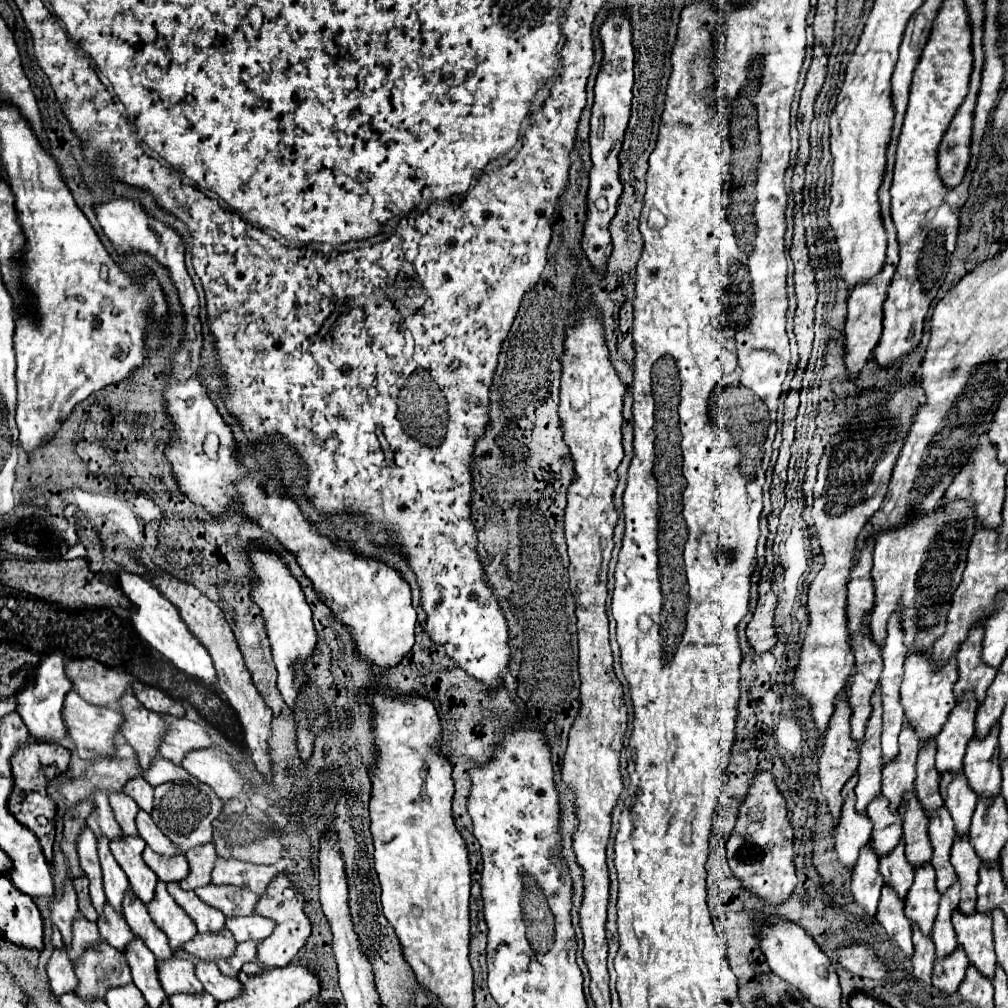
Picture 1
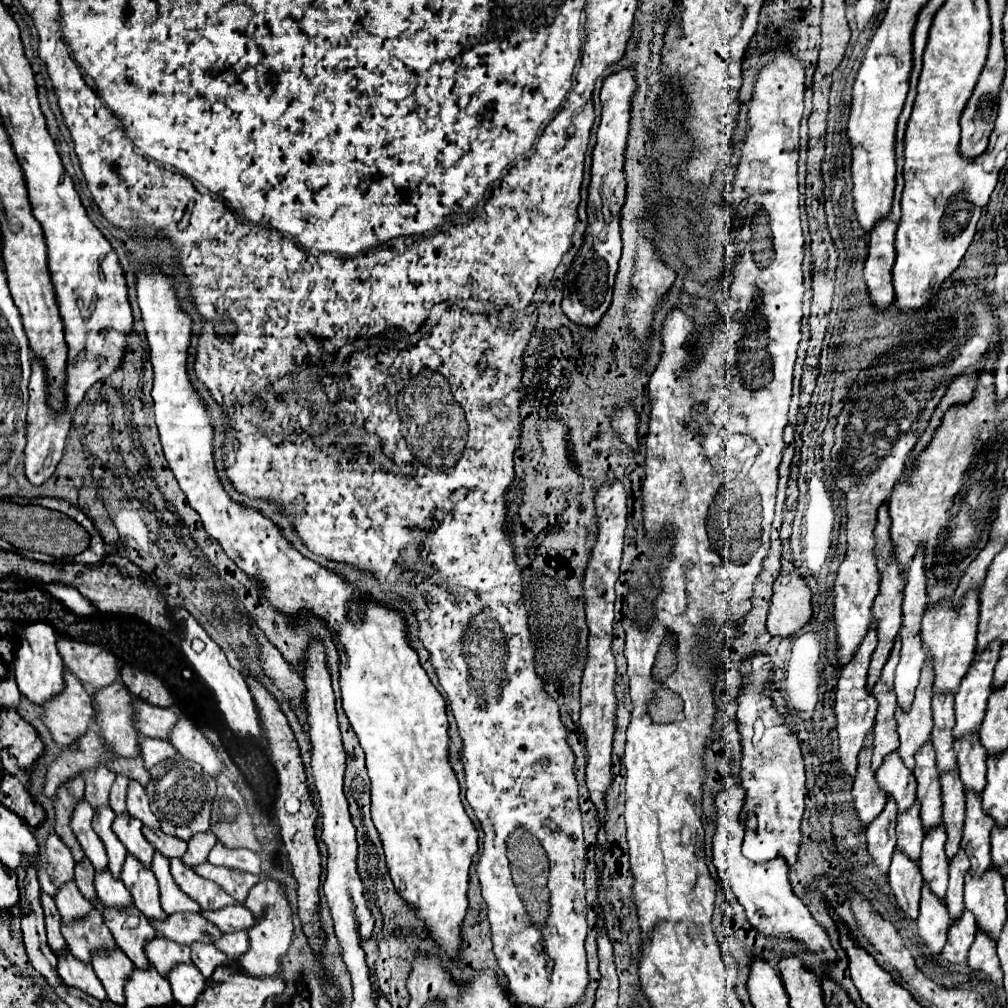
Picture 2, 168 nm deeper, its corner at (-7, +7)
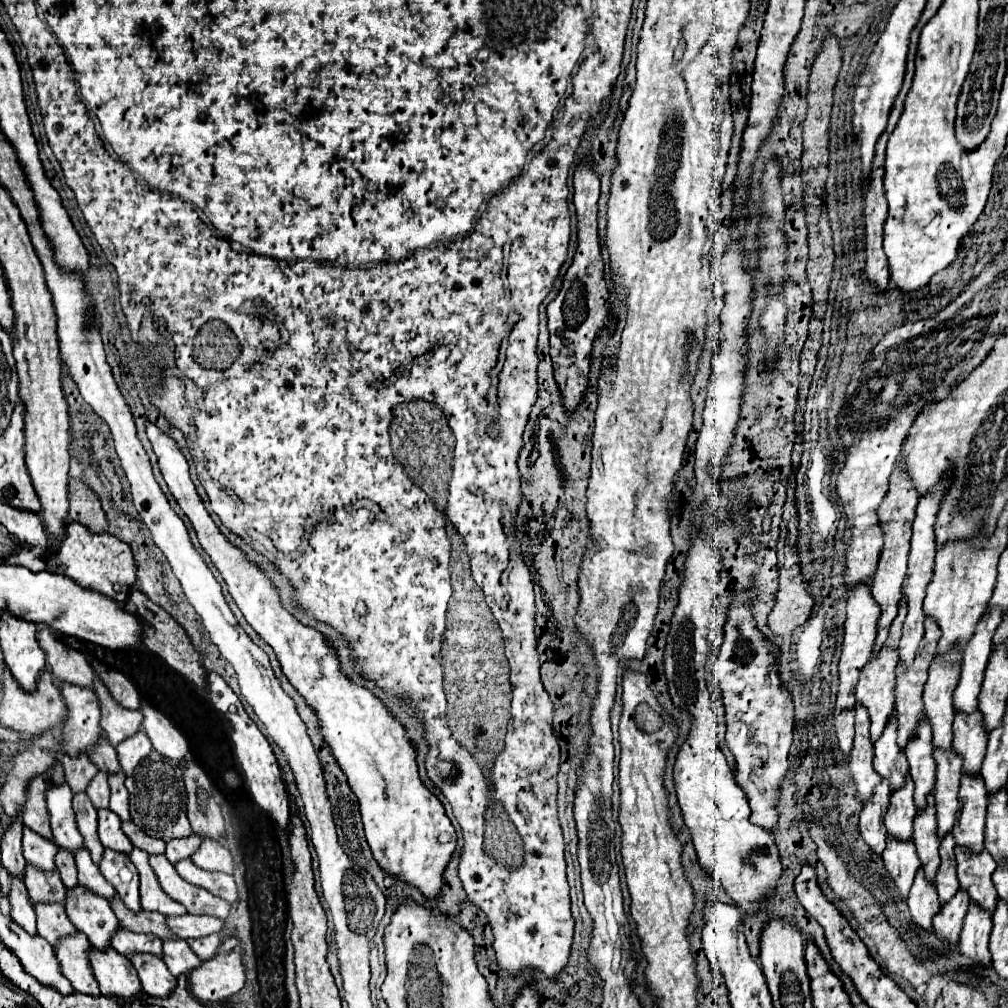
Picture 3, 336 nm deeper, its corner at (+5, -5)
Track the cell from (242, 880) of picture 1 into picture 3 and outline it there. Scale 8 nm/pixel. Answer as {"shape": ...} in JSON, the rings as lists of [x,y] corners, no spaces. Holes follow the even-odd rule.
{"shape":[[[204,839],[200,849],[192,855],[192,863],[200,869],[208,869],[208,871],[222,871],[232,875],[232,855],[228,853],[228,849],[218,843],[218,841],[210,841]]]}

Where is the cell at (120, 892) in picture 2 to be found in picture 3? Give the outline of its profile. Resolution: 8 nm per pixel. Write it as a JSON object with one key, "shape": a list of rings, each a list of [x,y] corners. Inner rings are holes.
{"shape":[[[80,849],[76,853],[76,867],[78,867],[78,885],[84,885],[84,889],[92,889],[92,893],[108,901],[114,897],[114,887],[102,877],[100,869],[90,859],[88,849]]]}

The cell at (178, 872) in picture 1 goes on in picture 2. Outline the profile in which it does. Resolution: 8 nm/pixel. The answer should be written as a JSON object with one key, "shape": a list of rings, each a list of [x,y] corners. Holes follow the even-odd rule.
{"shape":[[[142,827],[144,837],[154,845],[154,849],[158,849],[164,857],[172,859],[172,857],[182,857],[186,843],[174,835],[166,835],[160,829],[150,829],[150,827]]]}

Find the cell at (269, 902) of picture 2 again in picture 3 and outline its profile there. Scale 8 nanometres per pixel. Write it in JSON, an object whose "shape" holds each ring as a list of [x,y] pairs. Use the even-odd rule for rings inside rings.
{"shape":[[[234,935],[226,937],[216,957],[204,961],[190,973],[190,991],[202,1003],[216,1003],[232,997],[246,985],[244,949]]]}

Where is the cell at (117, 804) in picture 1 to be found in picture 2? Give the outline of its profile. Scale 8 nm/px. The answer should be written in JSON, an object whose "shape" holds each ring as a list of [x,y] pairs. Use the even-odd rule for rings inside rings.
{"shape":[[[116,775],[116,781],[112,785],[112,791],[110,791],[110,797],[108,797],[108,803],[112,807],[114,813],[126,813],[126,805],[124,805],[124,797],[126,797],[126,789],[128,789],[128,777],[124,775]]]}

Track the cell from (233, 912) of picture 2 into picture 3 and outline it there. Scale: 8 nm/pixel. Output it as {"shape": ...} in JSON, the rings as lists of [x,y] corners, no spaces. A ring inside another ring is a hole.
{"shape":[[[182,915],[168,917],[168,927],[182,939],[198,939],[212,933],[220,933],[224,929],[224,921],[210,915]]]}

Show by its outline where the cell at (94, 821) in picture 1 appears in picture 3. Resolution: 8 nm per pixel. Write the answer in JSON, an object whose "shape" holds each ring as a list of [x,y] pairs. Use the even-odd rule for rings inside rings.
{"shape":[[[62,757],[62,767],[66,771],[66,783],[74,793],[86,791],[92,781],[92,775],[98,773],[96,765],[92,765],[88,757]]]}

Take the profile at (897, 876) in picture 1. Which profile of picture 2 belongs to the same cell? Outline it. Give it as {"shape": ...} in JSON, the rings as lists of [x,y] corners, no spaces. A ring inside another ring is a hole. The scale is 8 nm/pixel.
{"shape":[[[918,801],[910,809],[898,815],[896,833],[898,833],[898,849],[904,849],[908,857],[918,861],[922,839],[924,839],[924,827],[920,825],[920,803]]]}

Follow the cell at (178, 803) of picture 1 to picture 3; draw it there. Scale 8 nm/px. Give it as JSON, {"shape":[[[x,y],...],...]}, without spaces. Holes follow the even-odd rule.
{"shape":[[[152,751],[136,769],[132,775],[126,777],[126,789],[130,793],[130,815],[136,827],[140,827],[144,833],[162,839],[184,839],[192,835],[190,821],[186,817],[186,787],[182,779],[182,767],[170,763],[170,759],[162,757],[160,753]]]}

